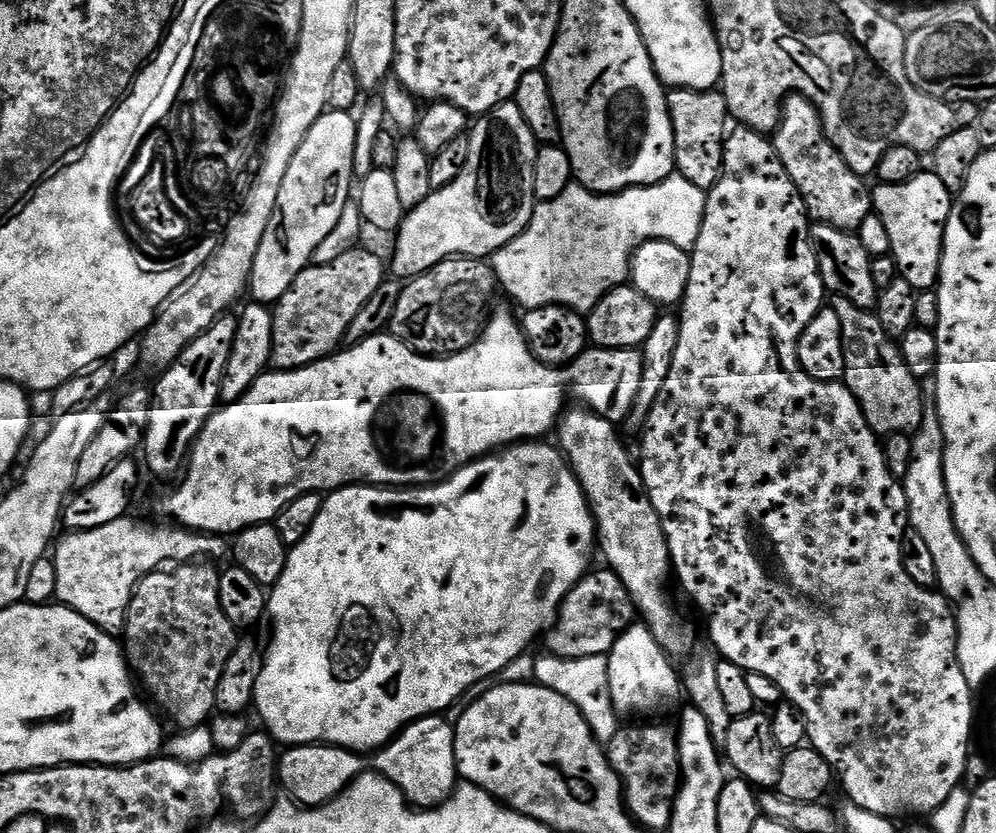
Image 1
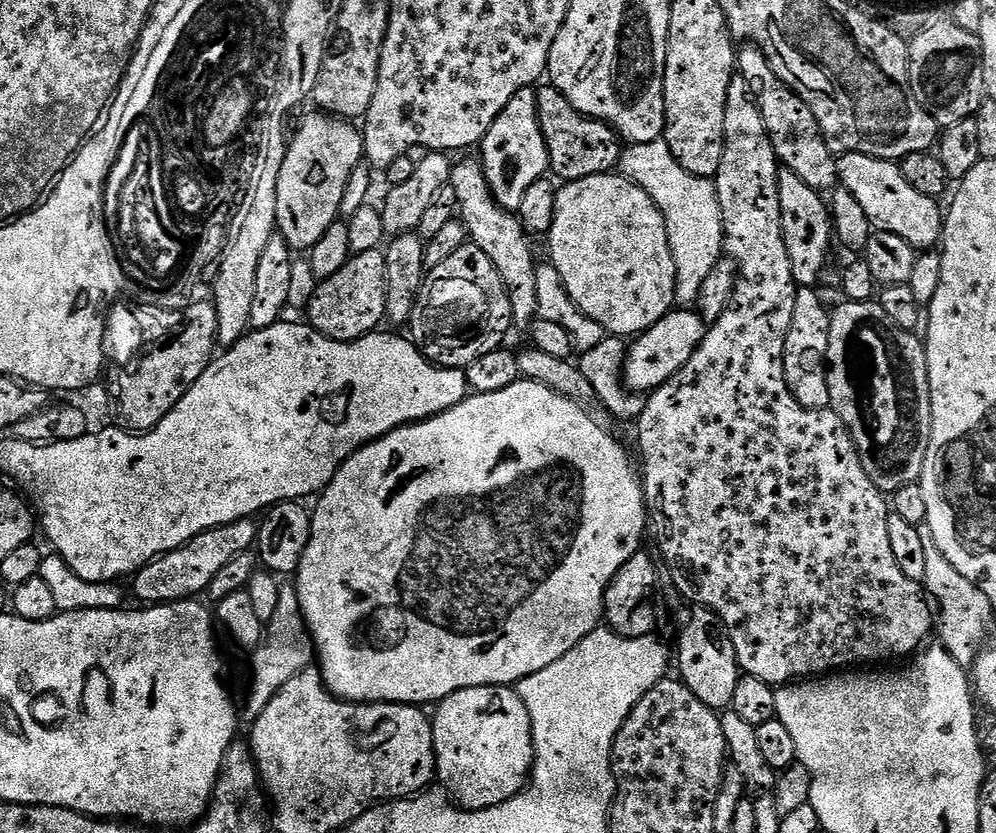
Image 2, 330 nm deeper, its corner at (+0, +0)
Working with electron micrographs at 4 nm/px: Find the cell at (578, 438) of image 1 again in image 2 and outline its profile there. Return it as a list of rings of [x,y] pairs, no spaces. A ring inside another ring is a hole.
[[[457,159],[452,165],[451,184],[458,194],[458,216],[468,230],[469,241],[478,246],[478,250],[486,250],[490,262],[494,262],[494,270],[498,270],[498,278],[502,278],[506,286],[513,321],[517,325],[531,325],[538,310],[538,289],[535,281],[538,258],[532,253],[533,237],[522,226],[519,215],[507,212],[494,198],[483,163],[479,159]]]

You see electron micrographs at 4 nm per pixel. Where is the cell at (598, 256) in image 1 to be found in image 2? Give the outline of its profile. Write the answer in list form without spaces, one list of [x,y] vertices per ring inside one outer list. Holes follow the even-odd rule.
[[[662,138],[654,142],[628,144],[621,151],[618,172],[646,190],[654,206],[658,206],[666,222],[670,254],[676,267],[676,304],[695,305],[702,282],[706,282],[714,262],[718,262],[724,252],[722,206],[718,202],[715,183],[707,176],[695,176],[682,170],[674,154],[670,154],[670,146]]]

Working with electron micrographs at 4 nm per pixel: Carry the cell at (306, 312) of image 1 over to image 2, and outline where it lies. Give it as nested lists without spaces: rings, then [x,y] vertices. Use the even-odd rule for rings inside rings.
[[[380,248],[355,253],[332,277],[321,279],[306,309],[307,323],[331,340],[357,340],[385,323],[386,258]]]

